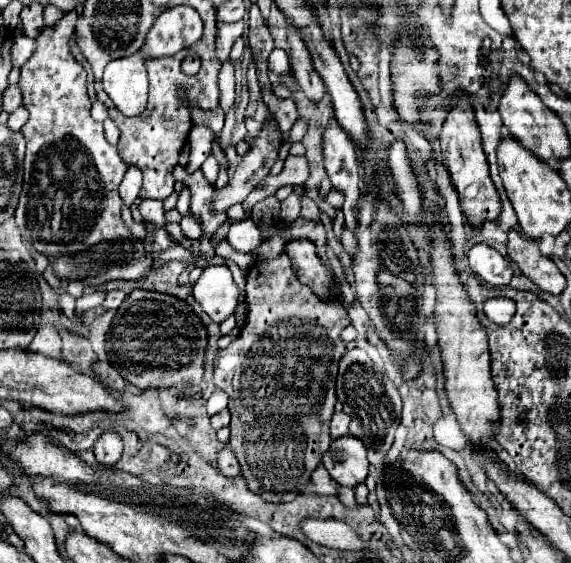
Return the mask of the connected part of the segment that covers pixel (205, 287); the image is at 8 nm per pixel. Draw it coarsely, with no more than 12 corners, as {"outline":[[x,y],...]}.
{"outline":[[209,265],[193,297],[215,323],[235,311],[239,289],[225,265]]}

